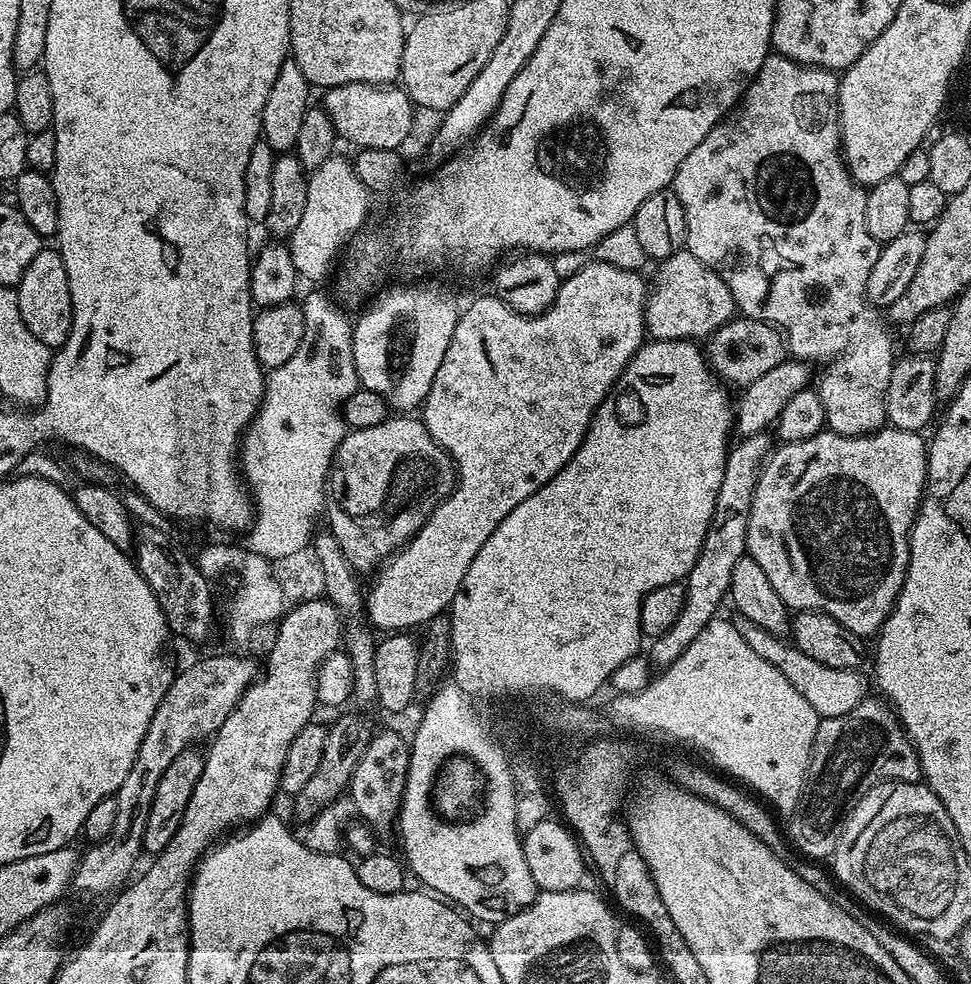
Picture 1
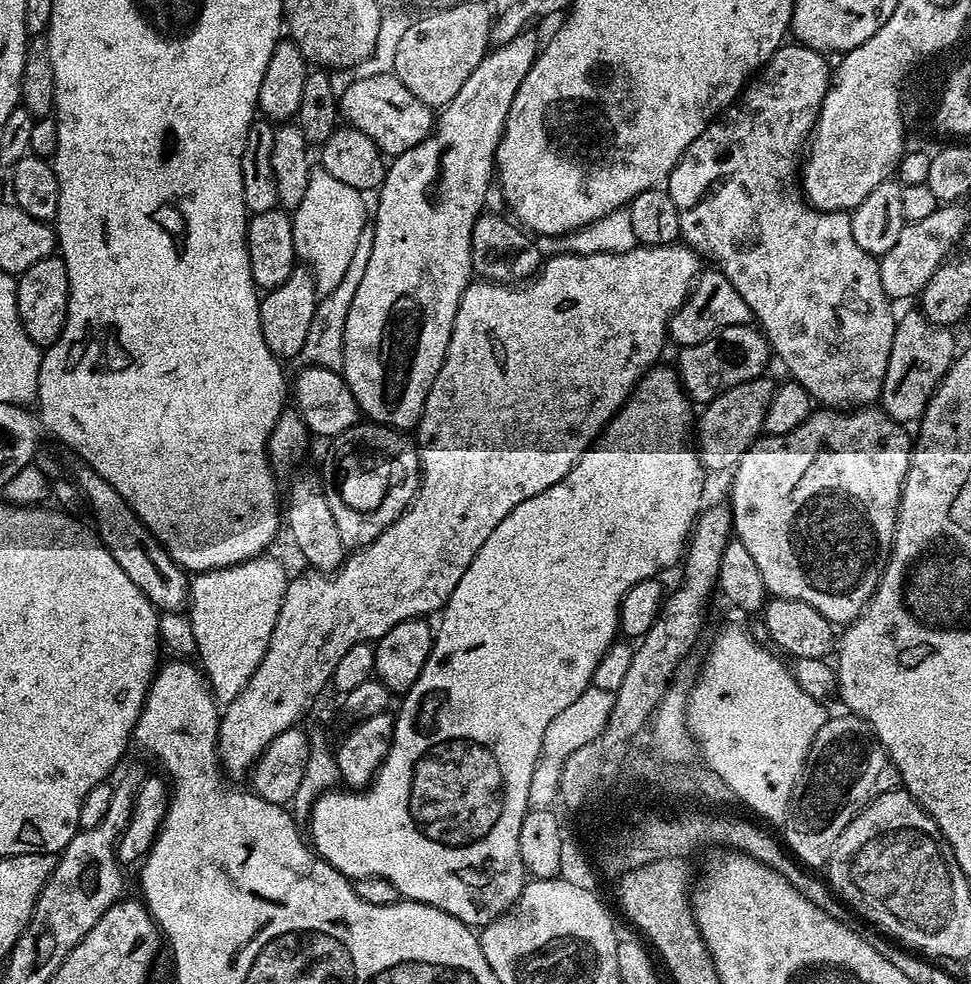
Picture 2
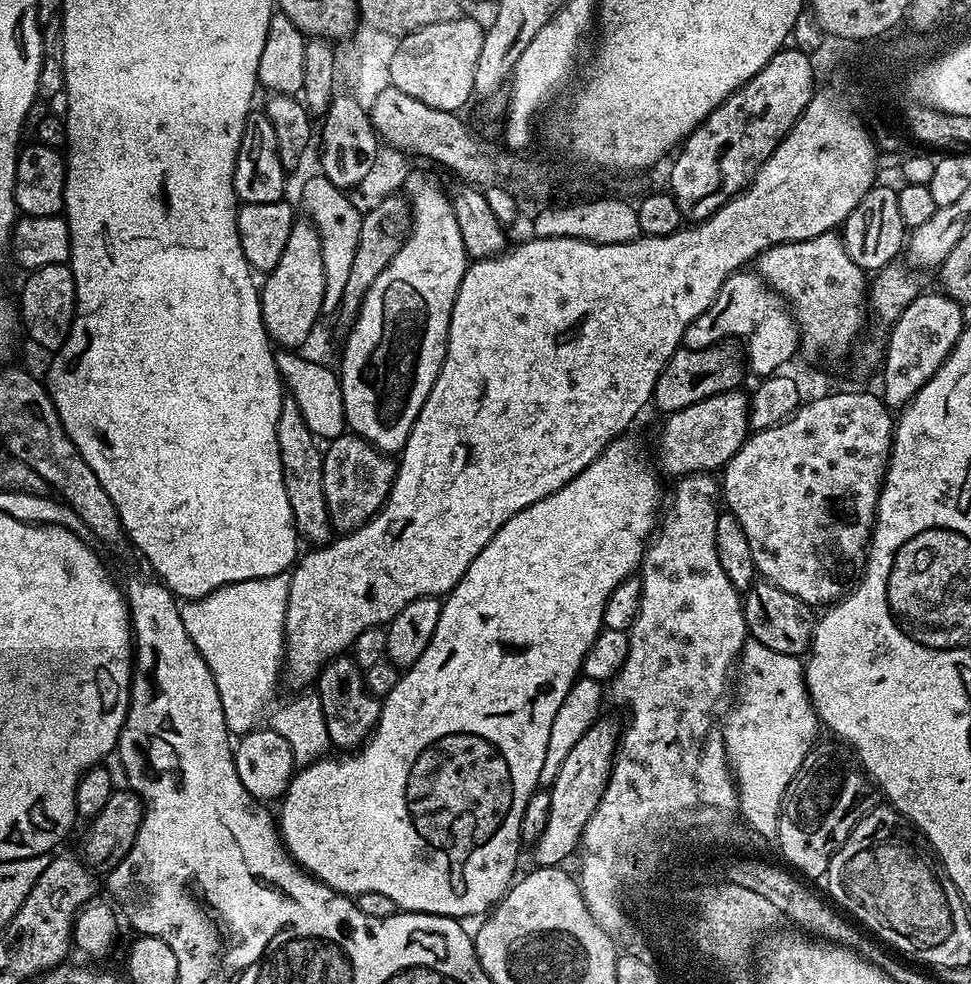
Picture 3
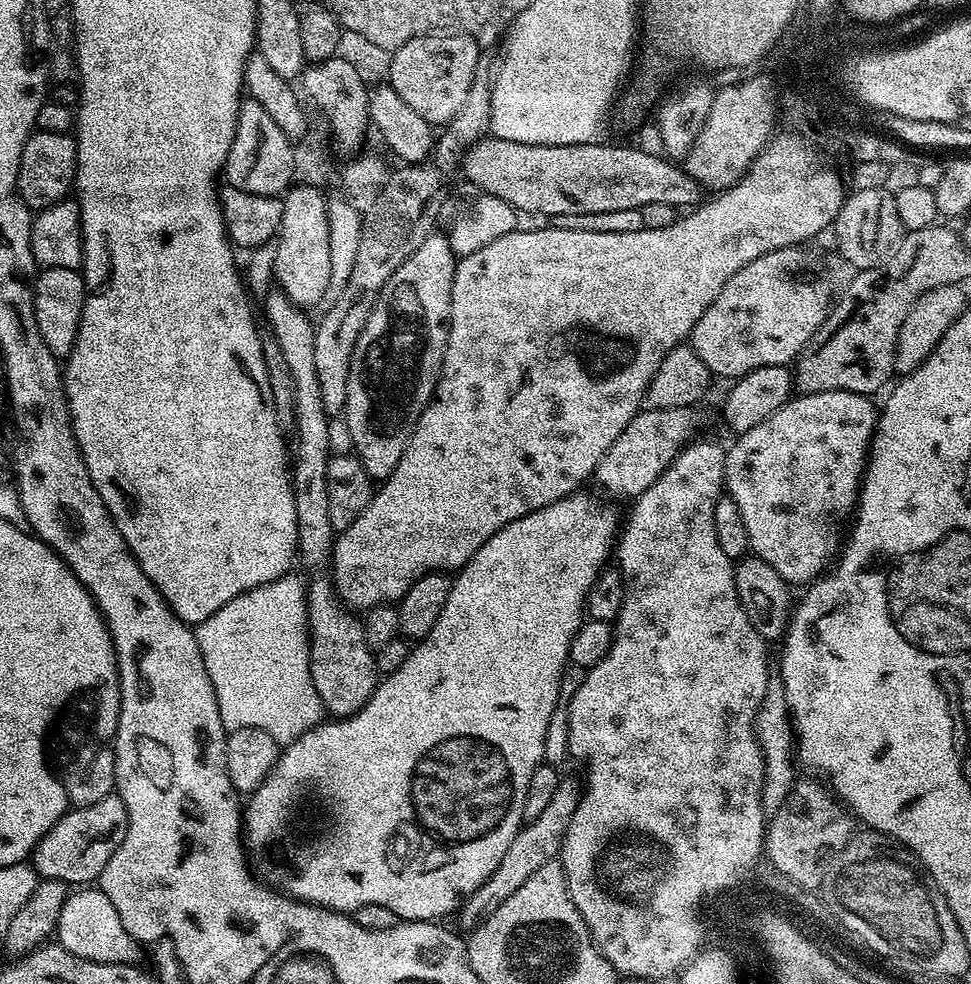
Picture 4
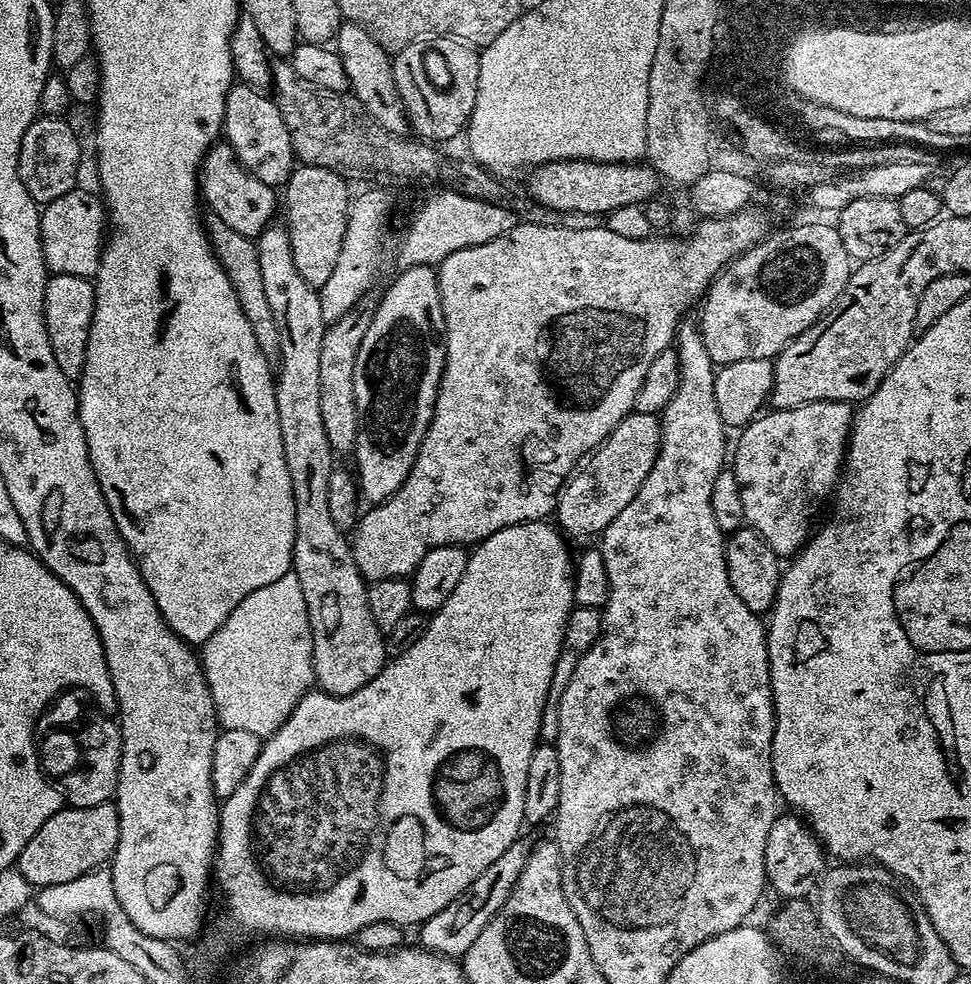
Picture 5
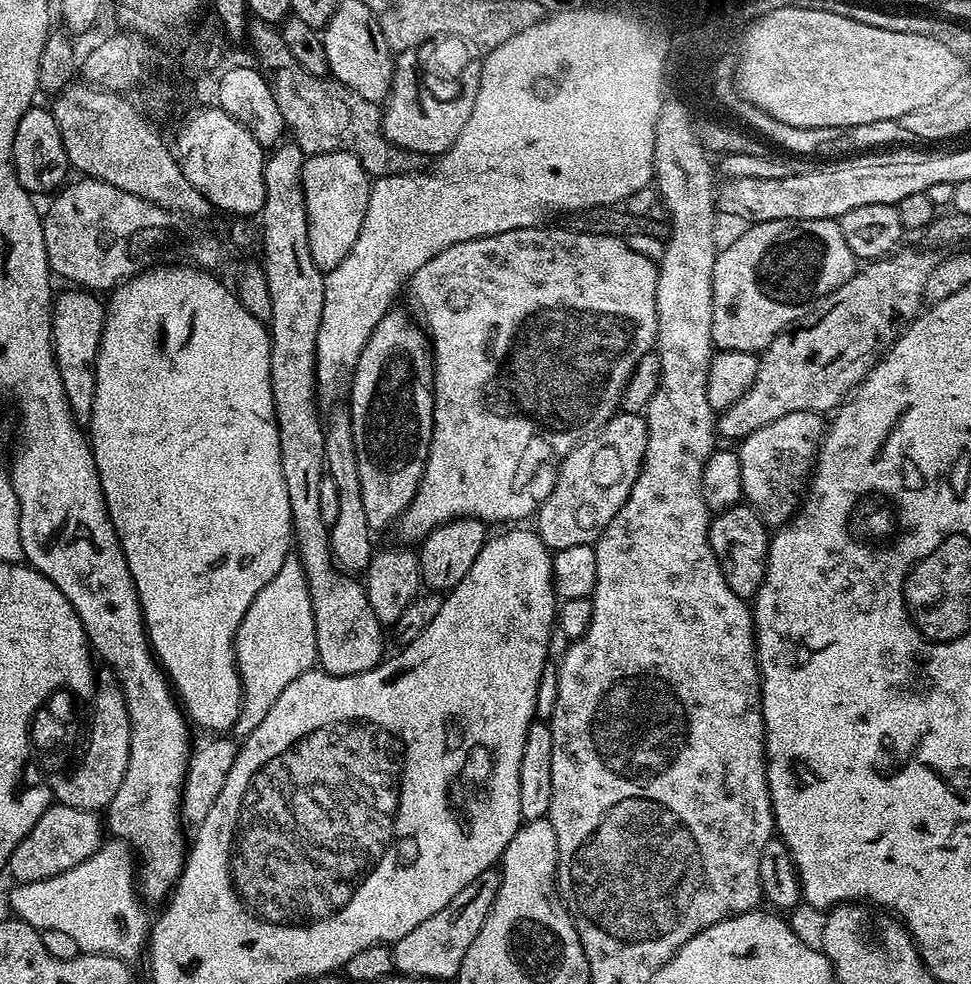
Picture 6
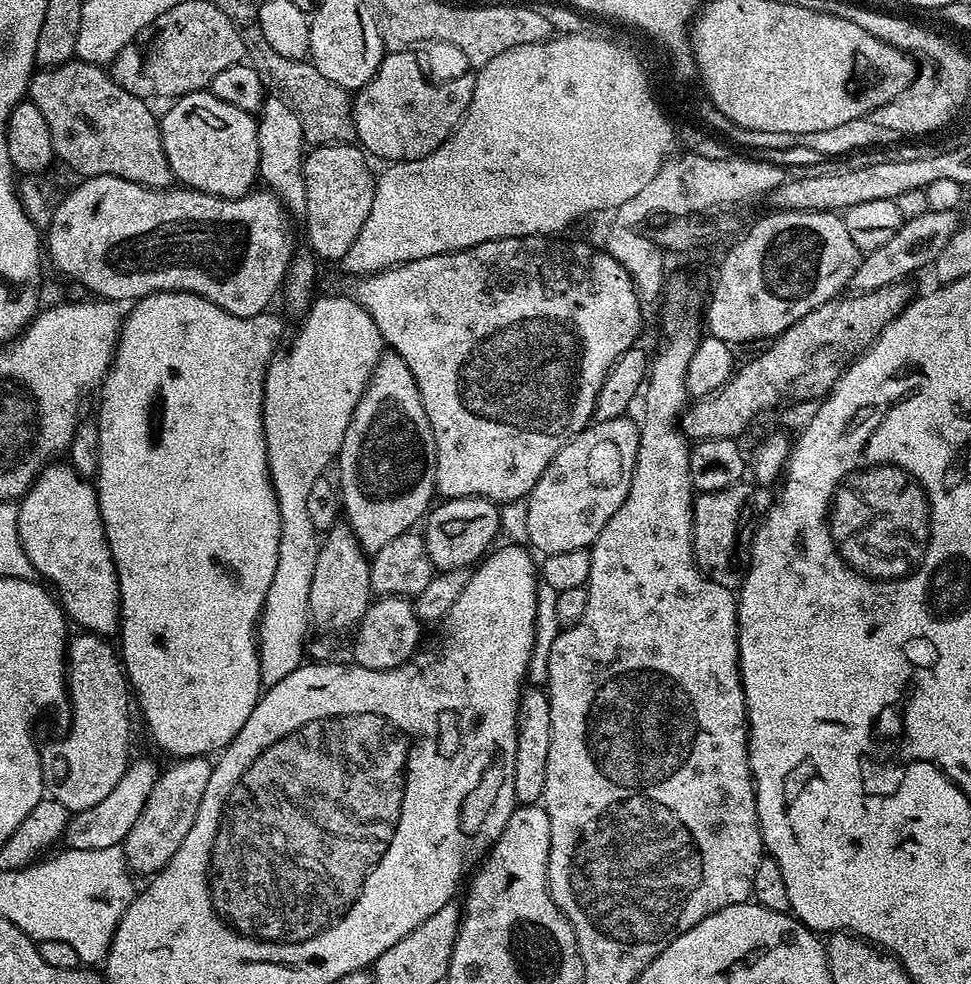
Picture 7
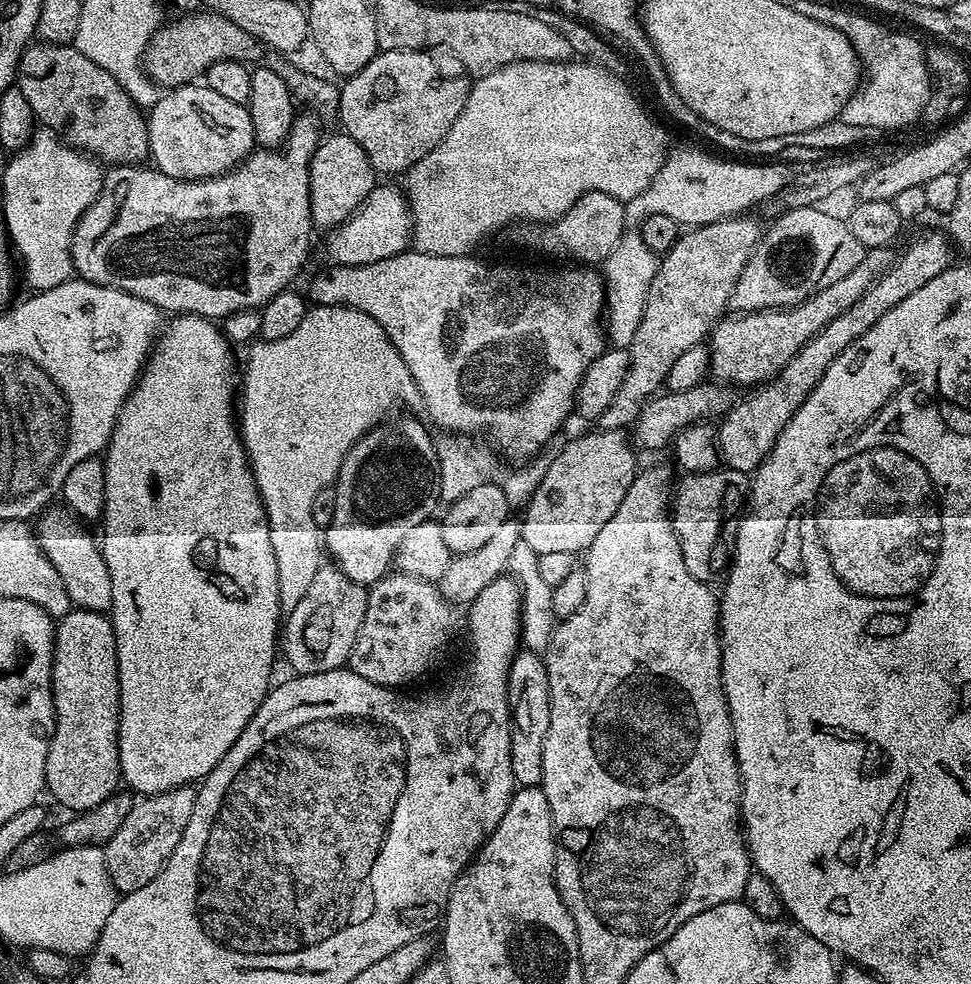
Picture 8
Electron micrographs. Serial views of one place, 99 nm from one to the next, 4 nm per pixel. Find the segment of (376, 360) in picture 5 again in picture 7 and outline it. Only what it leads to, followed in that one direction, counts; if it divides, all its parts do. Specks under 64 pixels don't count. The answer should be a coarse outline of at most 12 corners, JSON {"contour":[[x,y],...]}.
{"contour":[[385,351],[346,426],[342,516],[365,553],[437,495],[414,374]]}

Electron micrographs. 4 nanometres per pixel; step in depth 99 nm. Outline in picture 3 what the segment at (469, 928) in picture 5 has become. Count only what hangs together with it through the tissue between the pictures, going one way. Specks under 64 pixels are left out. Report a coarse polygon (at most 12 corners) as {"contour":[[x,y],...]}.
{"contour":[[597,719],[547,789],[533,865],[563,865],[602,802],[622,735]]}

